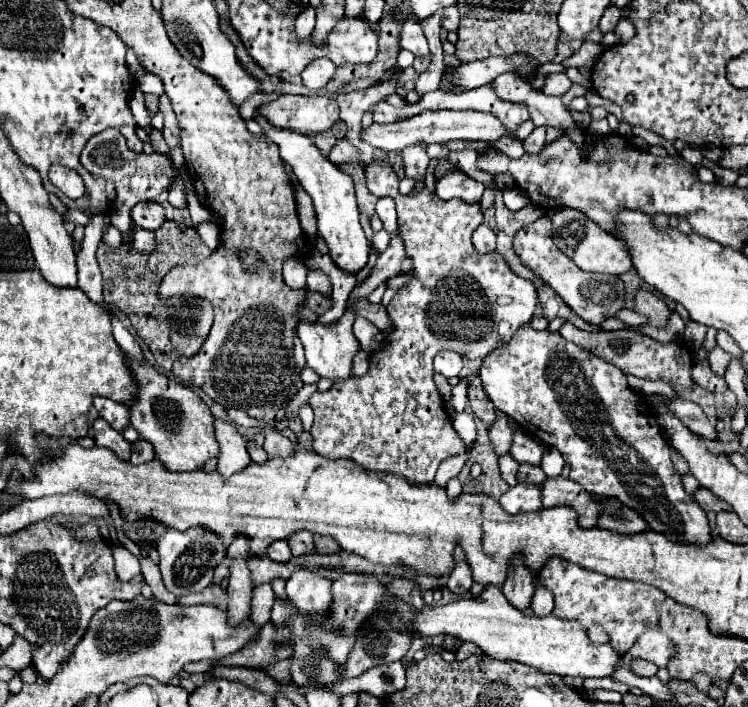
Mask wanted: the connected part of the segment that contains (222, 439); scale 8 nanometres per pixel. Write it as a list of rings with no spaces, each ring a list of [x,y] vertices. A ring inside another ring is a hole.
[[[215,418],[213,434],[215,434],[215,440],[219,440],[219,464],[217,464],[217,470],[221,472],[221,476],[229,478],[231,474],[243,470],[251,462],[251,458],[249,458],[249,454],[245,450],[245,440],[237,432],[233,422]]]

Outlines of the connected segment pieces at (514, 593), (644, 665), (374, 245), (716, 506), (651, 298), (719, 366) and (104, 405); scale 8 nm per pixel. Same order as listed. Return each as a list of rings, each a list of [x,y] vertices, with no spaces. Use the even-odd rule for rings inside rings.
[[[517,556],[515,562],[511,562],[509,568],[509,576],[503,584],[503,594],[505,598],[517,608],[517,610],[525,610],[531,604],[533,592],[535,592],[535,584],[533,584],[533,576],[527,570],[527,566],[521,562],[521,558]]]
[[[635,658],[631,662],[631,672],[637,676],[655,676],[657,670],[659,668],[653,662],[647,662],[647,660],[641,660],[641,658]]]
[[[385,230],[375,232],[375,234],[373,234],[373,240],[371,240],[371,250],[373,250],[375,254],[381,254],[383,250],[387,250],[387,246],[389,246],[389,238],[391,238],[391,234],[385,232]]]
[[[699,488],[695,494],[695,500],[699,502],[699,506],[705,512],[723,512],[723,510],[731,510],[731,506],[727,506],[727,502],[723,502],[721,498],[715,498],[707,488]]]
[[[637,290],[635,312],[647,314],[649,324],[653,324],[653,326],[663,326],[663,324],[667,324],[669,316],[671,316],[667,304],[665,304],[655,292],[649,292],[649,290]]]
[[[713,346],[713,350],[709,352],[711,370],[717,372],[717,376],[723,376],[723,374],[725,374],[725,368],[727,368],[729,360],[731,360],[731,356],[729,356],[725,350],[721,350],[719,346]]]
[[[97,396],[93,398],[93,406],[97,408],[99,416],[107,420],[117,432],[123,432],[129,426],[129,408],[125,404]]]

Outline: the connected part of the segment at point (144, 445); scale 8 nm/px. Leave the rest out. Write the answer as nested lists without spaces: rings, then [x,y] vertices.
[[[139,438],[139,440],[133,442],[131,446],[133,446],[133,450],[131,450],[131,462],[133,462],[133,464],[145,464],[145,462],[149,462],[149,460],[155,458],[153,446],[151,446],[147,440]]]

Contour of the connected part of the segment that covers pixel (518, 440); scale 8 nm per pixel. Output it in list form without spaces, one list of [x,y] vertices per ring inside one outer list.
[[[515,430],[509,454],[521,464],[527,462],[527,464],[539,466],[541,454],[543,454],[543,442],[539,442],[533,434],[529,434],[525,430]]]

